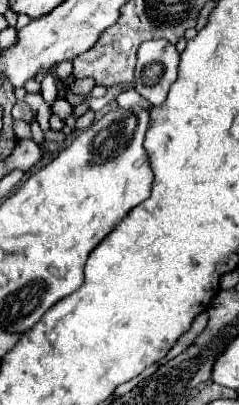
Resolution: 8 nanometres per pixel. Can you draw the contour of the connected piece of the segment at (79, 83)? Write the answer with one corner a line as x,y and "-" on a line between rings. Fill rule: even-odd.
83,78
83,80
75,80
75,82
69,86
69,90
71,90
73,94
81,94
81,96
87,96
87,94
91,94
93,86
95,86
95,82
93,82
91,78

